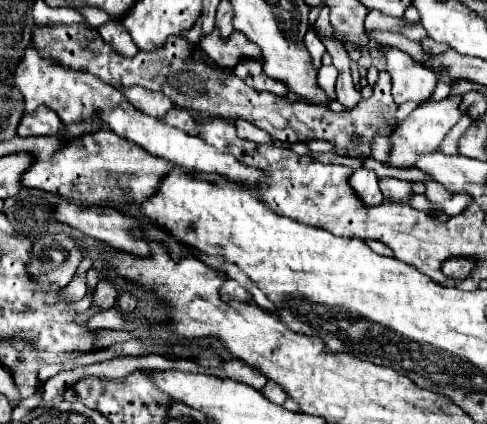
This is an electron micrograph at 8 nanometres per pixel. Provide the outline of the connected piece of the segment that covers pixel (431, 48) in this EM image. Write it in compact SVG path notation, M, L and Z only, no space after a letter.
M423 37L423 39L419 41L419 45L423 47L423 51L425 51L427 55L441 55L441 53L449 51L447 45L439 45L439 43L435 43L435 41L429 39L429 37Z

